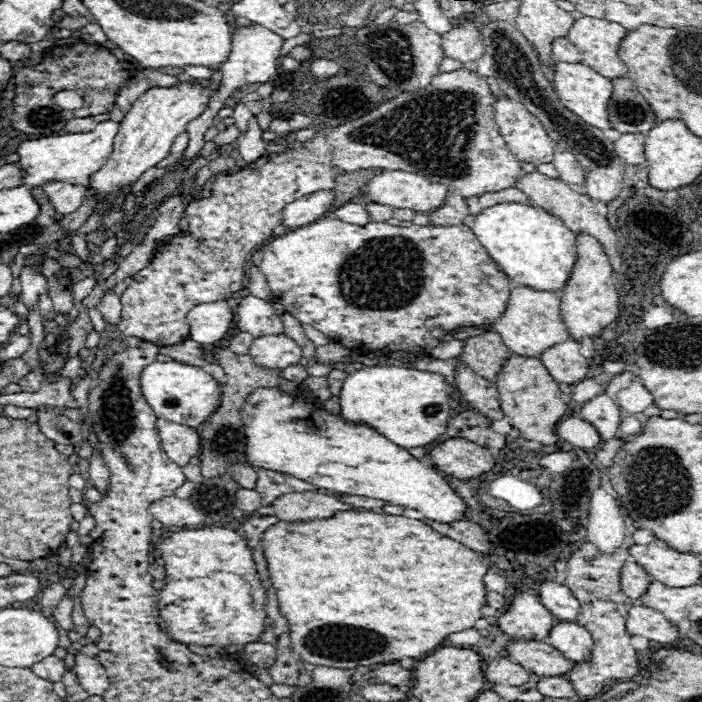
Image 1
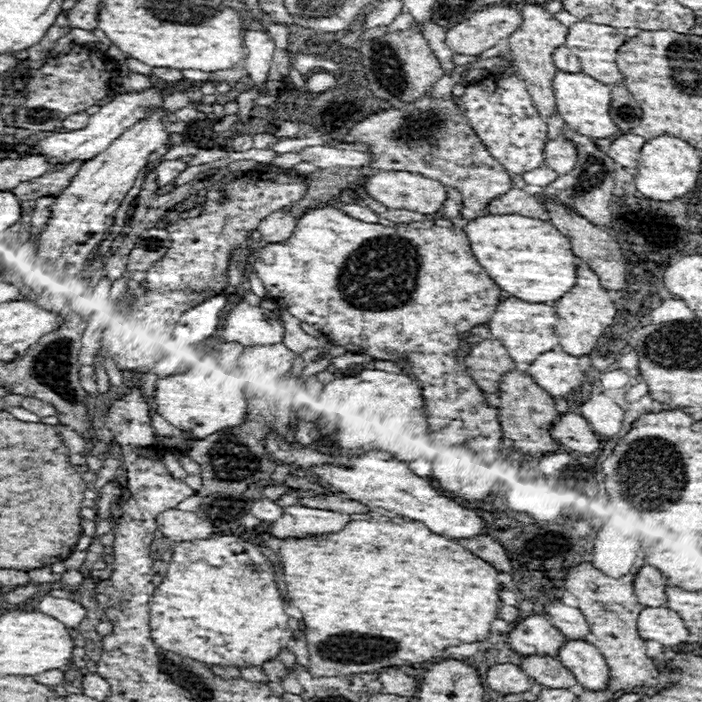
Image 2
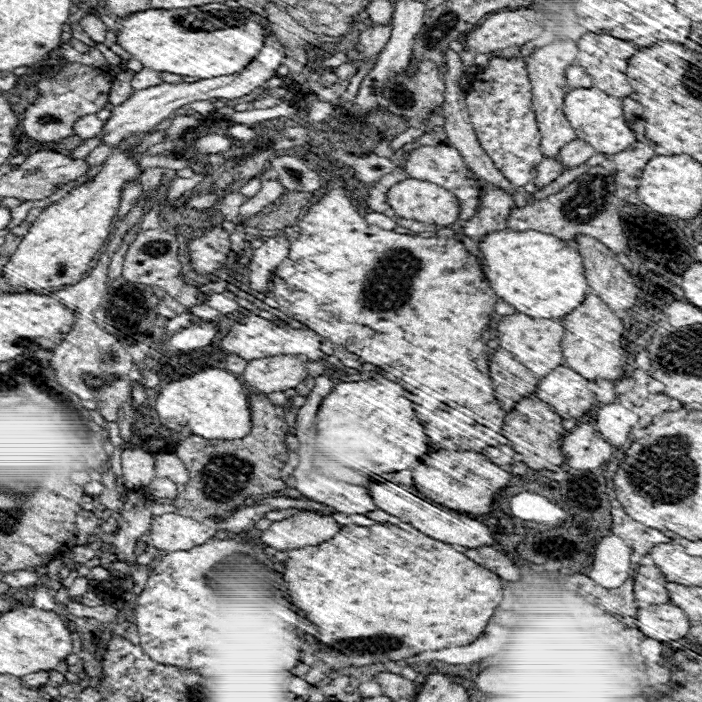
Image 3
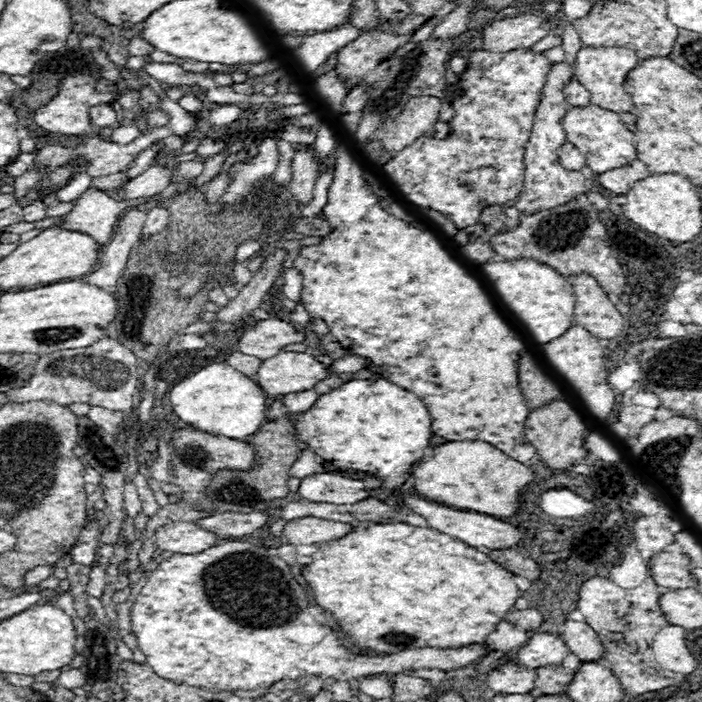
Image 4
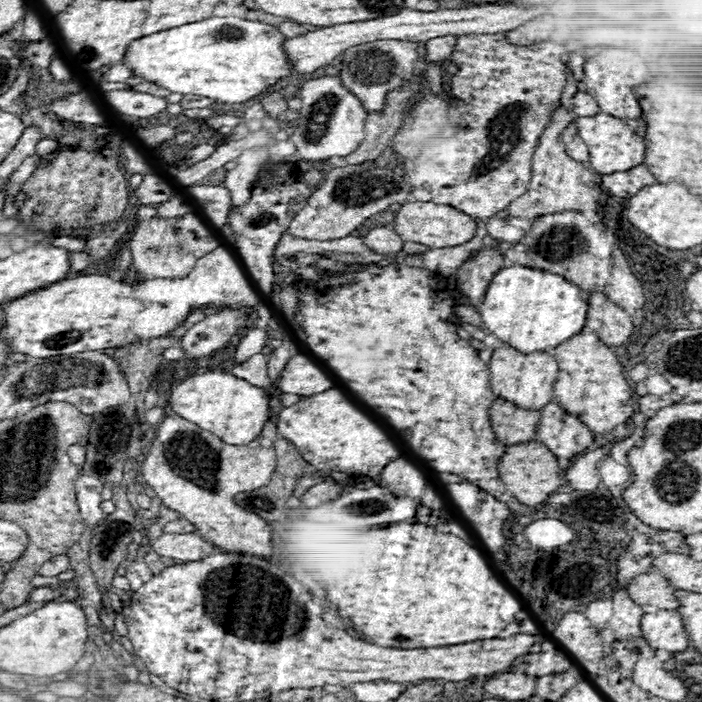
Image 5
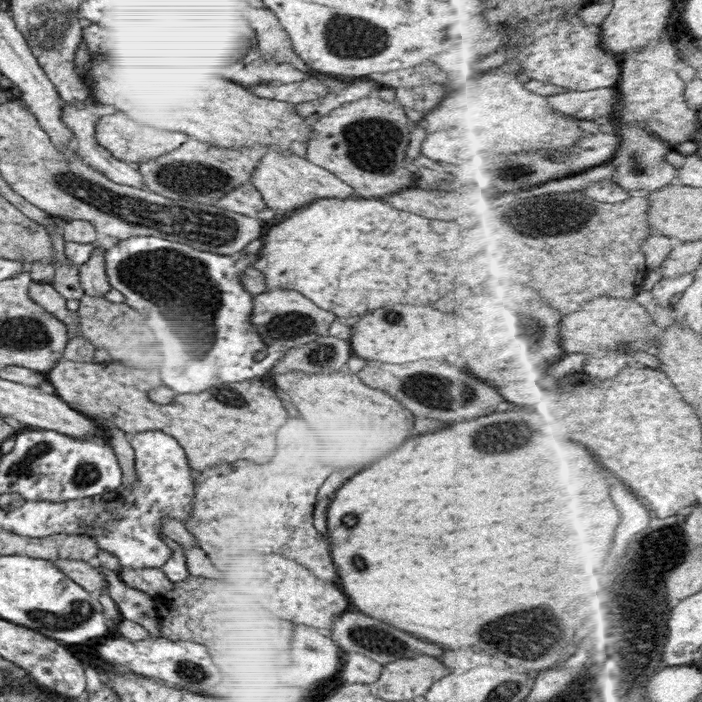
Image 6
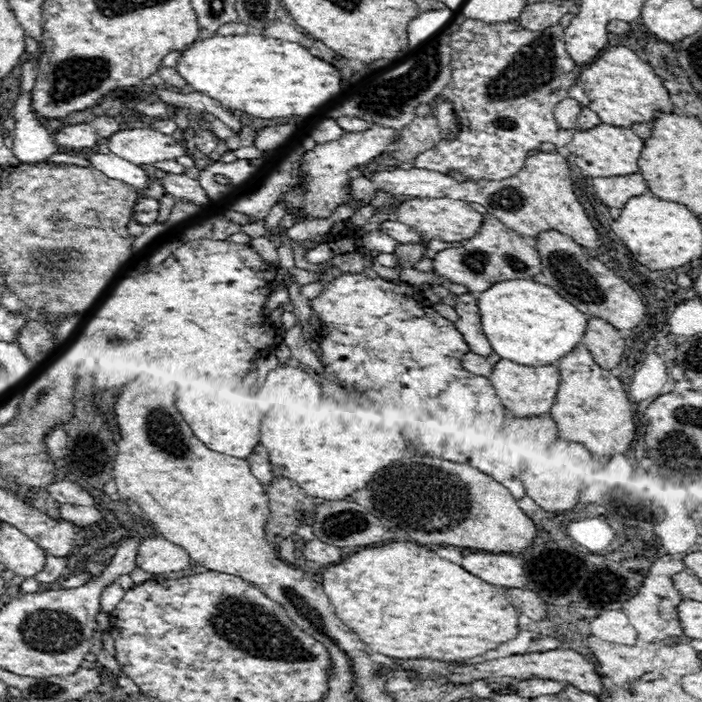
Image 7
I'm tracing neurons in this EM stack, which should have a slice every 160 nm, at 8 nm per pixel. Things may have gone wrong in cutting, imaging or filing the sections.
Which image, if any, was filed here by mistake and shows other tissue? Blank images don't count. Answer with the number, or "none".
6

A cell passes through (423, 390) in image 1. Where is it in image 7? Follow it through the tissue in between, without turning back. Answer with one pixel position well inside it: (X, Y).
(330, 451)

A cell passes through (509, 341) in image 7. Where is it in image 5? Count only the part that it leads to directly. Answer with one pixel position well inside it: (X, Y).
(535, 310)

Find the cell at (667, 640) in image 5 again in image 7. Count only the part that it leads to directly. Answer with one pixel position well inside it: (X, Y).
(699, 620)

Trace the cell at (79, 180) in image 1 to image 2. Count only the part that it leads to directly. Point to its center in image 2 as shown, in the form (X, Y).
(80, 146)

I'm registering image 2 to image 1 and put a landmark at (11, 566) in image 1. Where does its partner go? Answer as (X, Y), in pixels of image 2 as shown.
(18, 569)

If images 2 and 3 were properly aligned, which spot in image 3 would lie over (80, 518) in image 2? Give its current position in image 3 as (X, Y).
(73, 515)

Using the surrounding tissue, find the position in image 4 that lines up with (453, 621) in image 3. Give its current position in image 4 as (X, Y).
(463, 613)

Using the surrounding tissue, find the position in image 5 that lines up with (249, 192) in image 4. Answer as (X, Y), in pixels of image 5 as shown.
(221, 216)

